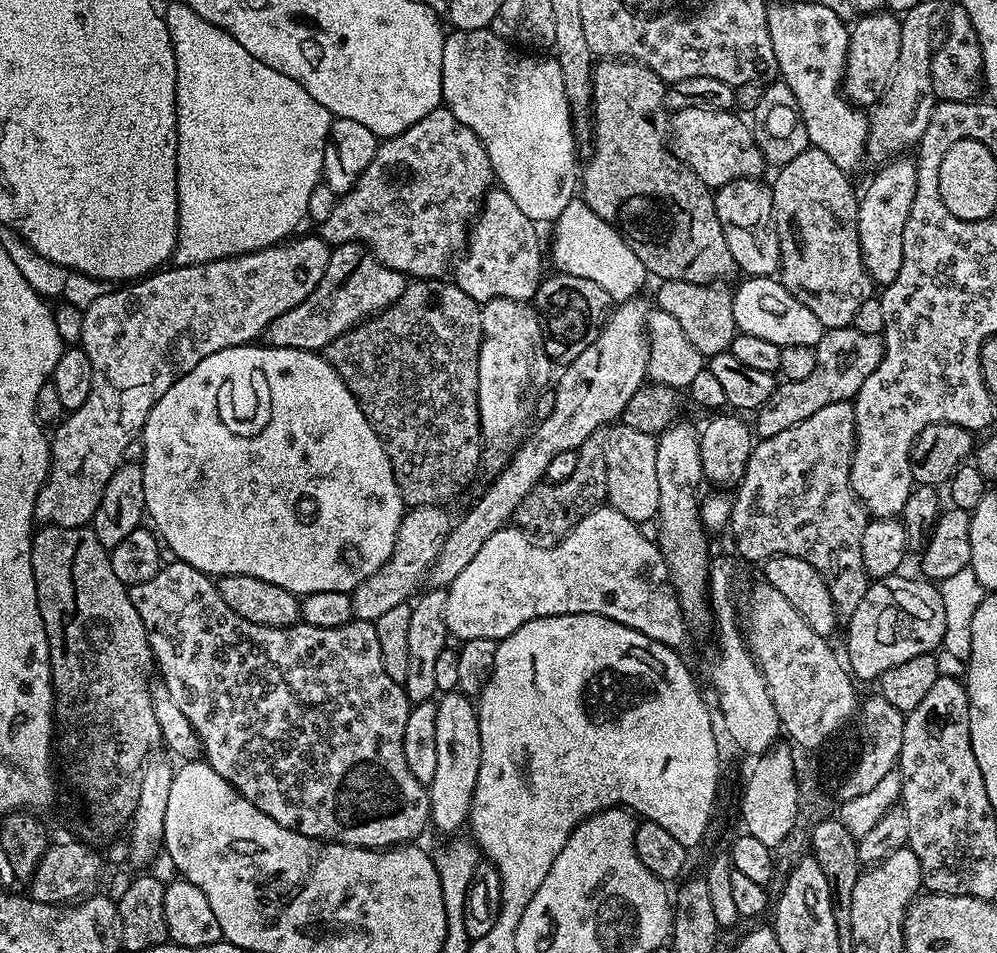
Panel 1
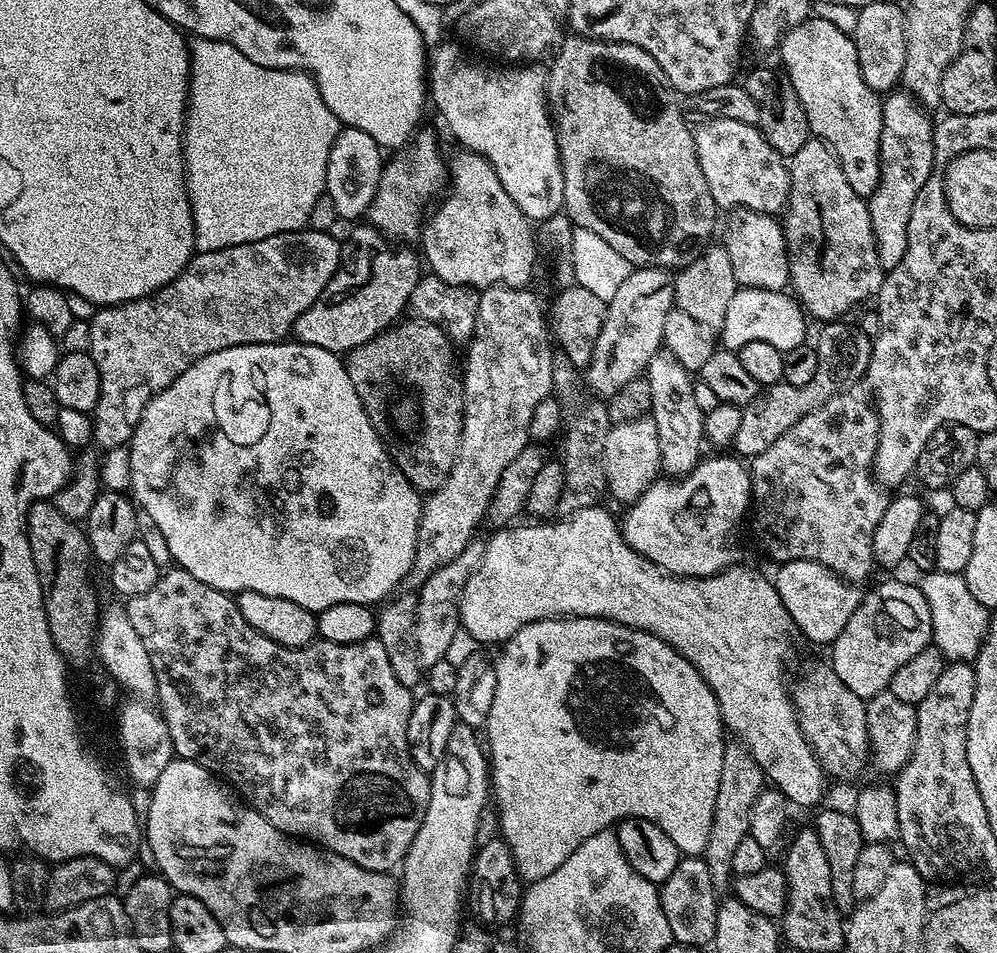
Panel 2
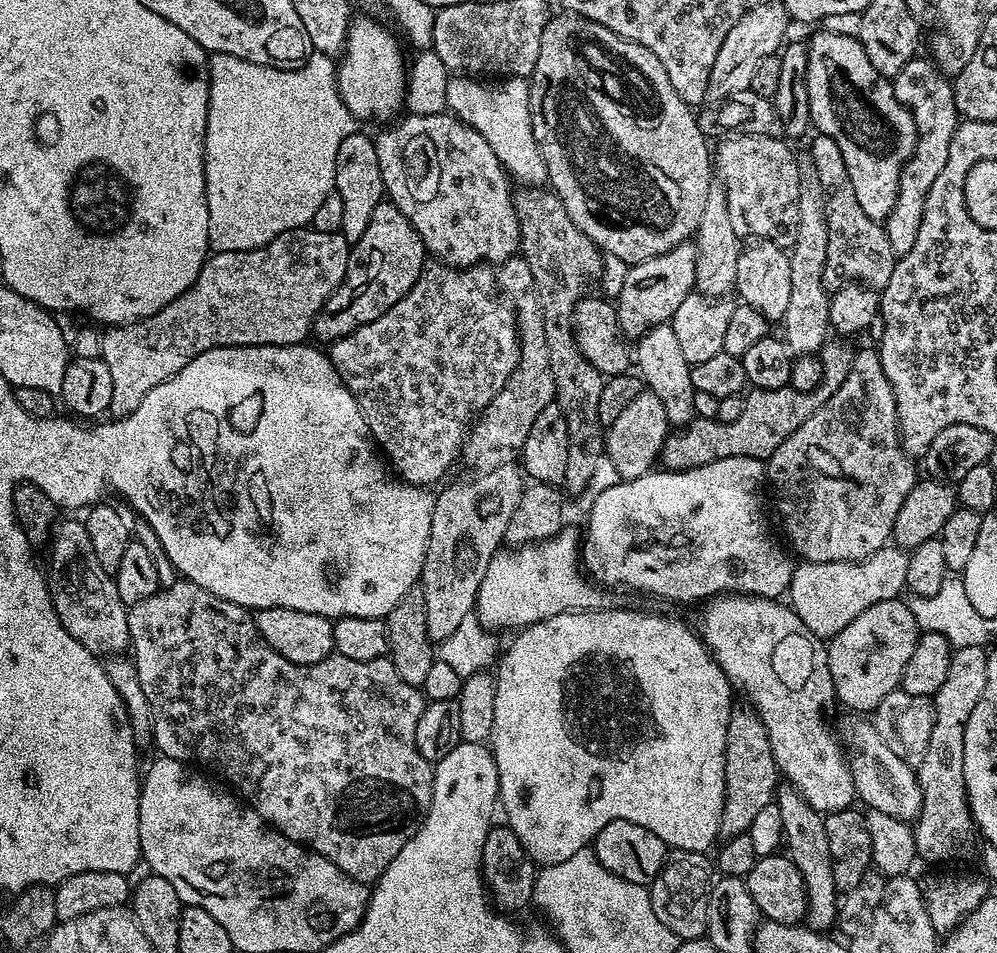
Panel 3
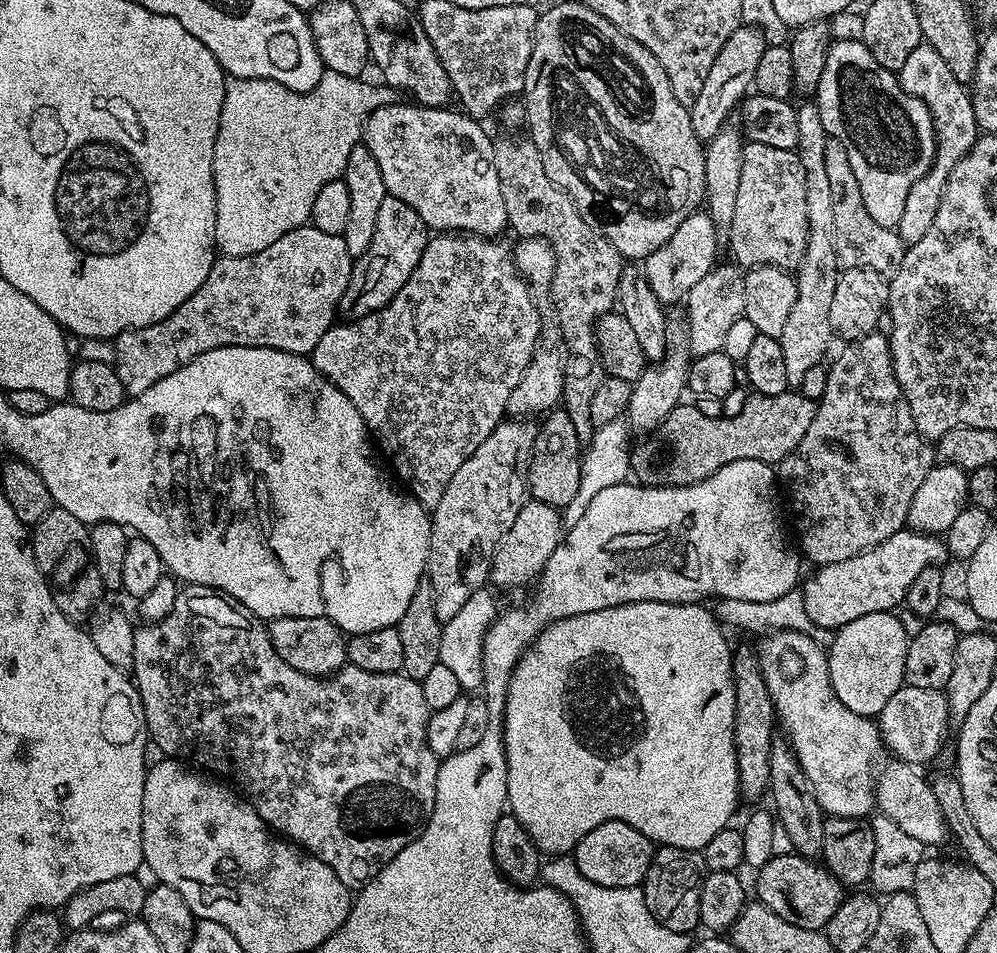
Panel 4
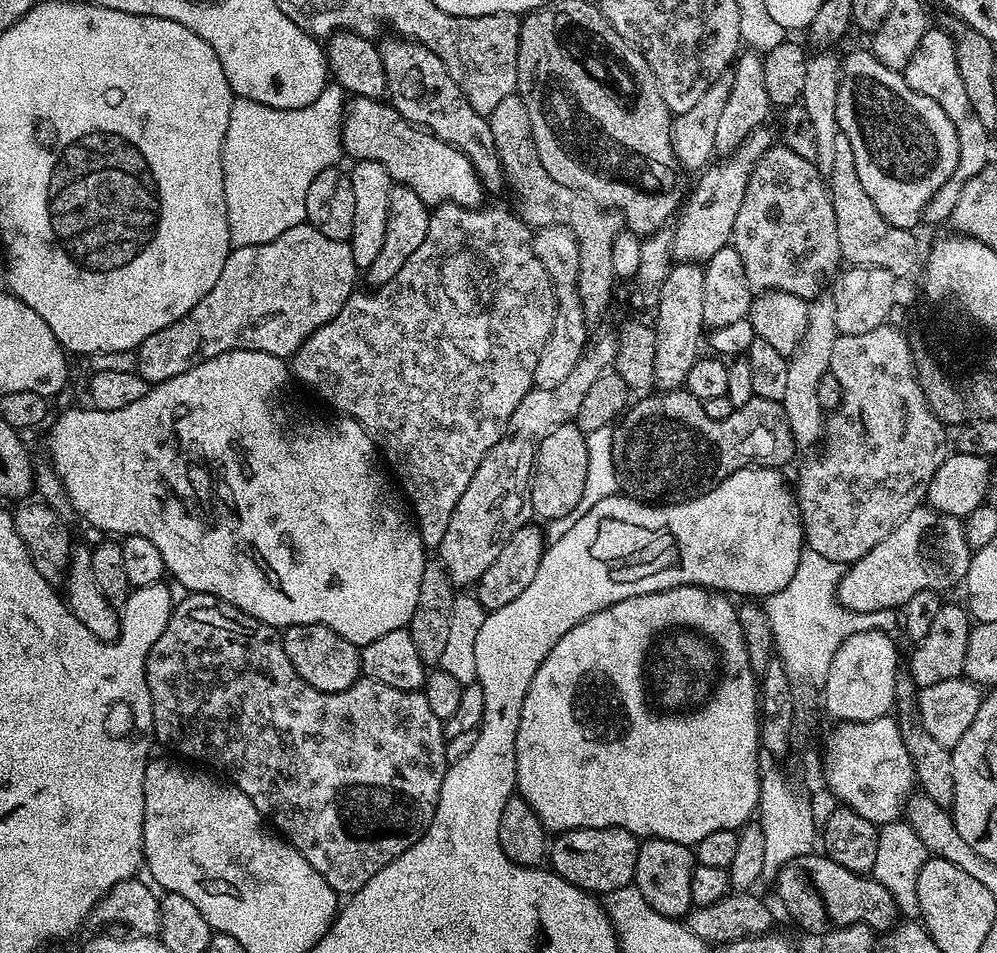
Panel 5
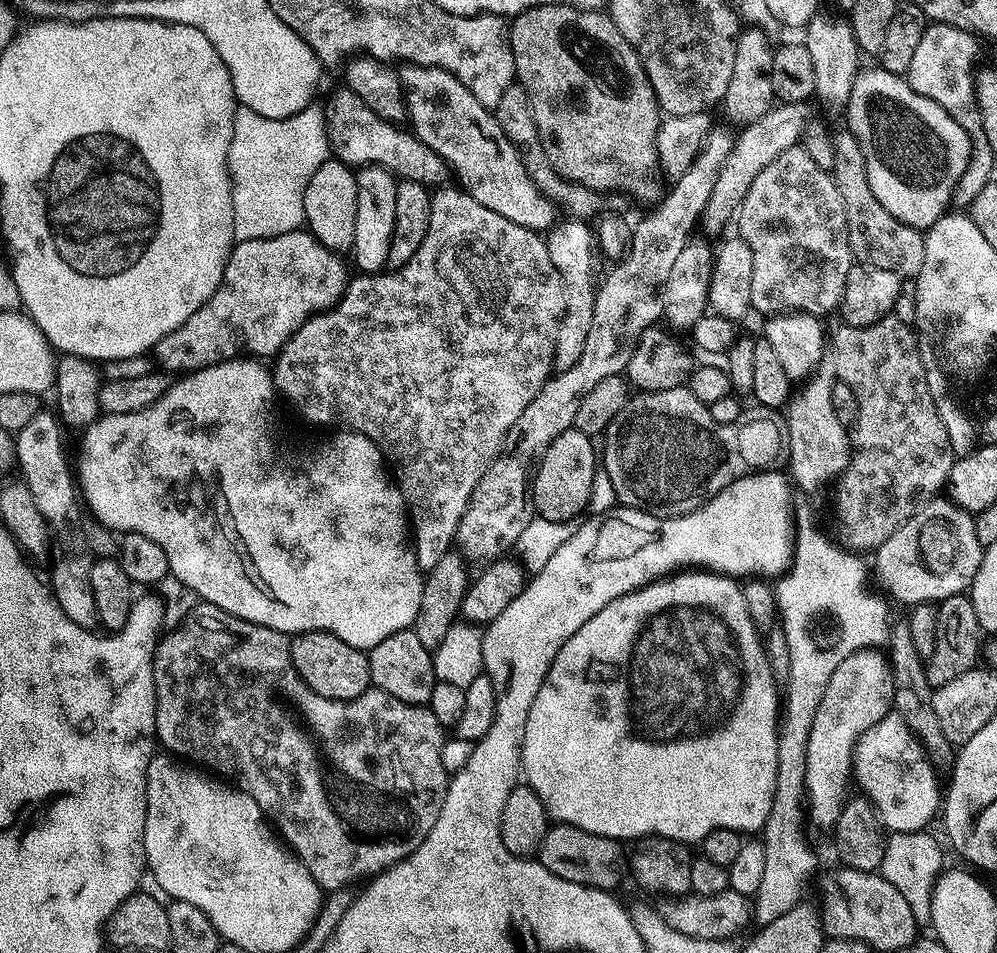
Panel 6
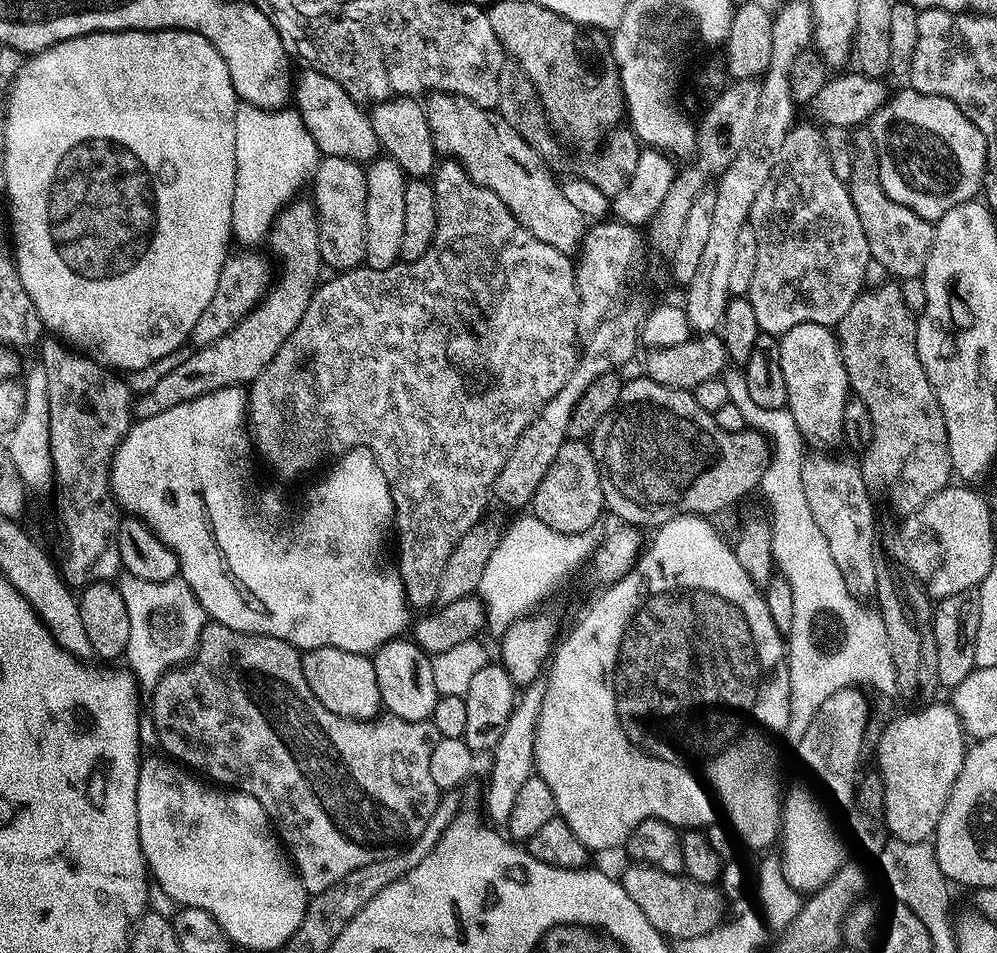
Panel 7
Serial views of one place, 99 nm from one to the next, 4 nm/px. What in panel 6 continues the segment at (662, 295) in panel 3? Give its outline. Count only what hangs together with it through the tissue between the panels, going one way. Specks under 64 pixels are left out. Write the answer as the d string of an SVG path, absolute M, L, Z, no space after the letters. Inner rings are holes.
M780 102L766 114L762 114L762 118L747 121L741 127L744 129L736 136L730 158L726 158L726 166L722 166L718 174L718 182L714 182L710 202L706 202L704 207L702 224L708 228L720 228L728 218L730 220L737 213L744 200L744 192L750 190L750 182L754 182L756 175L766 170L766 166L770 166L770 162L778 158L778 154L782 154L788 148L795 148L801 143L806 126L814 119L812 106L808 102L789 104Z

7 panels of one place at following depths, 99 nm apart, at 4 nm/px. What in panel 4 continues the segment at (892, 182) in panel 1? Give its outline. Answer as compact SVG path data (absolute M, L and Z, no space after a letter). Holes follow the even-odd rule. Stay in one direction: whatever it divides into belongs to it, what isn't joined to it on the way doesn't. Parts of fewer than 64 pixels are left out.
M921 42L906 58L906 66L898 73L902 90L914 98L924 102L930 110L934 130L936 131L936 163L914 186L910 186L910 194L906 194L906 206L902 209L902 218L898 218L895 230L907 246L919 242L934 223L934 214L938 214L938 202L942 202L942 190L946 186L946 178L950 178L950 170L959 162L960 157L967 156L972 144L976 141L978 129L974 118L974 106L965 81L954 78L950 74L950 66L942 62L936 48Z

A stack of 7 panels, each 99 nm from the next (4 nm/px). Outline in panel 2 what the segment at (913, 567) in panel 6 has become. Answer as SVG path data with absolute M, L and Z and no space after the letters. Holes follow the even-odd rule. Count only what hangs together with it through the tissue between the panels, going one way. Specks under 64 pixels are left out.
M785 560L774 575L778 598L786 606L786 614L796 624L796 632L816 644L830 646L846 630L850 614L858 610L862 592L855 583L844 580L837 572L831 572L826 566L809 560Z

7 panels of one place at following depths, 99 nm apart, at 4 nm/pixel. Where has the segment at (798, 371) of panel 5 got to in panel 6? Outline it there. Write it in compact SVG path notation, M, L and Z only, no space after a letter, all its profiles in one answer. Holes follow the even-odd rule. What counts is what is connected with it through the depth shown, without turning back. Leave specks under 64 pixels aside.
M825 358L820 361L820 367L812 373L801 387L805 388L801 392L799 389L786 405L786 460L788 456L789 468L787 468L787 471L790 473L791 483L797 489L800 487L804 492L822 491L832 479L833 483L837 478L843 476L852 459L853 450L849 429L844 428L842 422L838 422L838 414L834 414L832 387L835 386L836 381L834 362L830 358Z

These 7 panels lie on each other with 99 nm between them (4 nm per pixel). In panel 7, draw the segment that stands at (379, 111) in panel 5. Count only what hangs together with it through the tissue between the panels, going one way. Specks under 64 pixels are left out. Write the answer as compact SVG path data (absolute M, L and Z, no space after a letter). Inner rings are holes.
M304 70L294 80L294 111L302 118L306 130L310 130L310 138L318 146L324 156L337 156L357 162L371 162L377 159L381 151L378 138L372 129L369 113L361 105L334 82L334 78L326 78L326 74Z

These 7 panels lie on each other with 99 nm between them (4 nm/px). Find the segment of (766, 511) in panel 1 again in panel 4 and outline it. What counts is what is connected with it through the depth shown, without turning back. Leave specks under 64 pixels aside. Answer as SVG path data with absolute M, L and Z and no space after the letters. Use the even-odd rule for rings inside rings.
M873 331L860 340L845 343L843 347L845 348L841 350L840 357L828 368L826 390L823 398L817 403L814 422L810 422L810 430L806 430L806 438L802 438L802 442L798 442L795 450L785 460L781 460L778 465L778 480L782 485L783 495L784 492L788 495L788 504L792 507L793 514L796 515L796 536L800 539L801 548L799 548L799 551L805 557L808 555L813 560L813 565L816 566L846 562L846 558L854 558L858 554L869 552L874 546L886 542L886 538L905 531L910 514L910 502L914 502L914 493L922 483L922 478L926 478L926 474L930 474L930 470L934 467L933 445L925 440L914 426L910 406L906 402L904 392L898 386L898 378L894 375L892 351L888 345L887 336L882 336L879 332Z

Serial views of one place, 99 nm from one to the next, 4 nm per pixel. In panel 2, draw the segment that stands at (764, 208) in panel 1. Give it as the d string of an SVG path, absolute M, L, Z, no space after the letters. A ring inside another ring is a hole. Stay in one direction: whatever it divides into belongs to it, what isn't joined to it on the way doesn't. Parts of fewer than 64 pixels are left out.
M738 208L731 213L724 228L722 247L730 254L730 266L734 266L734 278L741 288L757 287L758 290L781 291L789 287L788 244L784 240L781 221L776 216Z

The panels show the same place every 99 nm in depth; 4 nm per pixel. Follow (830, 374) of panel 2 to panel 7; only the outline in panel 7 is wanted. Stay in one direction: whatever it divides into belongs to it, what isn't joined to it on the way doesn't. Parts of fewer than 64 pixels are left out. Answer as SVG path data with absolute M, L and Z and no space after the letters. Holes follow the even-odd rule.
M641 378L641 380L624 380L622 386L622 394L616 403L616 410L611 417L610 425L612 429L608 432L608 441L604 444L604 449L598 452L598 461L600 469L600 478L603 481L604 502L607 511L613 512L614 515L628 526L645 526L644 524L652 524L651 526L659 526L670 522L679 516L703 516L711 517L711 512L720 512L723 508L728 508L731 504L736 504L743 498L747 492L755 493L760 486L760 479L768 465L768 459L772 456L770 441L768 441L761 432L745 430L743 432L727 432L722 430L716 424L716 417L713 413L702 410L702 406L698 406L698 402L694 402L691 391L682 388L671 388L670 386L662 386L658 382Z

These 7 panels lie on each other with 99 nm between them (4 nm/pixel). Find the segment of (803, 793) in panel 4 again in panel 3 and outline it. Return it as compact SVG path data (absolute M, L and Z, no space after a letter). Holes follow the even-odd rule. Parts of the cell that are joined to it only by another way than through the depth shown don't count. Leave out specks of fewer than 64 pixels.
M791 786L781 787L774 797L774 802L778 806L778 814L782 814L783 847L790 853L794 866L798 866L798 874L802 874L804 879L808 899L807 927L814 932L827 933L828 927L836 924L838 893L834 886L830 842L826 842L824 816L814 810L814 806L810 806L810 802L806 802L806 798L802 798L802 794L798 794Z

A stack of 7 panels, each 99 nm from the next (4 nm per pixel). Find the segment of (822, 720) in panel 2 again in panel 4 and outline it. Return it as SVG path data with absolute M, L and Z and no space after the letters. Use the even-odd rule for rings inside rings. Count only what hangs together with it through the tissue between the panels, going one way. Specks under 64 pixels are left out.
M889 759L889 764L884 769L879 769L878 783L876 785L876 808L894 822L910 838L918 838L918 842L925 846L940 844L944 839L949 839L950 831L945 816L938 806L938 798L934 798L934 790L929 777L923 776L921 769L904 760Z

